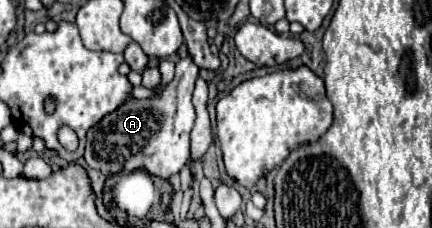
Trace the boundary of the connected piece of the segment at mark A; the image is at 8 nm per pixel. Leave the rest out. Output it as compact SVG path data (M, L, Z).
M184 57L176 63L174 79L162 87L154 99L128 99L118 109L104 115L94 127L88 129L84 153L86 163L104 175L146 169L154 177L170 179L180 173L190 157L190 131L196 121L192 105L196 77L198 67Z

